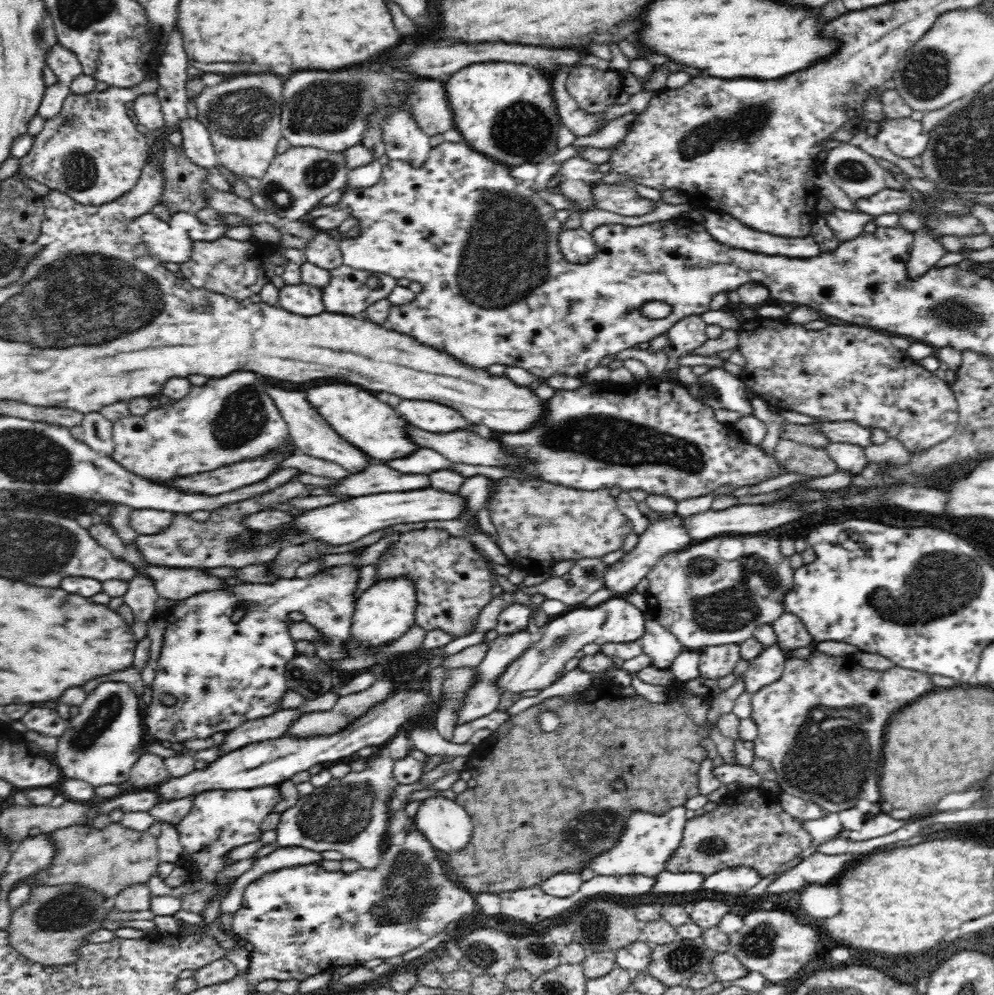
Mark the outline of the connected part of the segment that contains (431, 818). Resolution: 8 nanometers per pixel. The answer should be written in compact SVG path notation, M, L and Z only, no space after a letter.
M426 798L414 817L414 827L442 855L460 851L472 837L472 819L456 801Z

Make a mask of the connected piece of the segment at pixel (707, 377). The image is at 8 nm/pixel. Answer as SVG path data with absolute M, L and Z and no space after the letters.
M711 368L702 376L697 376L694 384L686 385L686 389L692 397L712 410L733 410L742 415L752 415L751 400L742 382L742 379L723 368Z

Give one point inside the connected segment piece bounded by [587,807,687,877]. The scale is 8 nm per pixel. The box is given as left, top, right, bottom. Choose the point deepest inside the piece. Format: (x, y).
(641, 849)

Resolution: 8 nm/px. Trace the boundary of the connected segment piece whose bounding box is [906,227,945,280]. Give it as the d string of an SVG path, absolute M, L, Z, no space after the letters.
M924 229L915 232L916 244L906 264L906 275L912 280L924 276L945 254L934 232L926 233Z

